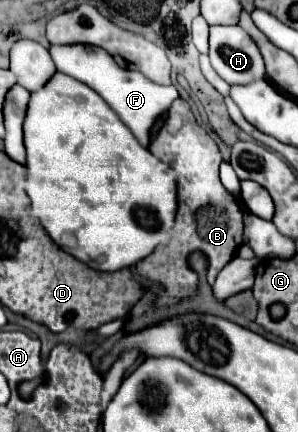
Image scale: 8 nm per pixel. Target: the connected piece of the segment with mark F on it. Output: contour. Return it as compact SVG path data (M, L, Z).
M67 44L67 46L51 46L49 54L59 72L93 88L117 112L117 116L123 120L123 124L135 134L139 144L145 148L149 146L149 128L155 122L155 118L161 112L165 112L173 100L179 98L177 88L173 84L161 86L161 84L145 78L137 70L121 68L113 60L113 56L109 52L105 52L103 48L89 46L89 44Z

